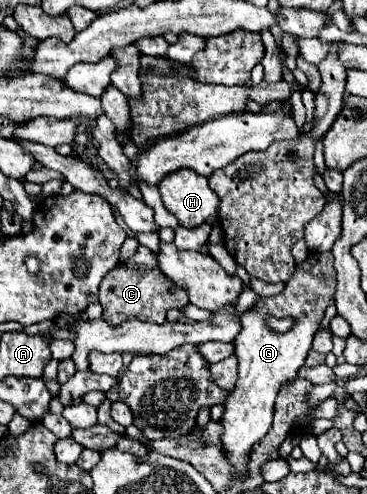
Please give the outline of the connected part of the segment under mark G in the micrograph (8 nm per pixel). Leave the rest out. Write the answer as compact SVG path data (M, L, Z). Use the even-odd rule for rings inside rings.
M322 252L298 264L296 272L278 296L260 296L258 302L242 314L242 332L234 340L234 354L240 362L238 384L234 392L228 394L224 402L226 412L222 416L222 446L230 456L232 464L236 464L238 472L246 474L246 462L252 444L268 434L272 426L274 400L280 392L280 386L296 378L298 368L304 364L306 354L312 346L312 338L324 318L324 312L334 302L334 288L336 270L332 266L332 252ZM270 318L288 318L292 320L292 326L286 332L274 332L268 326Z

